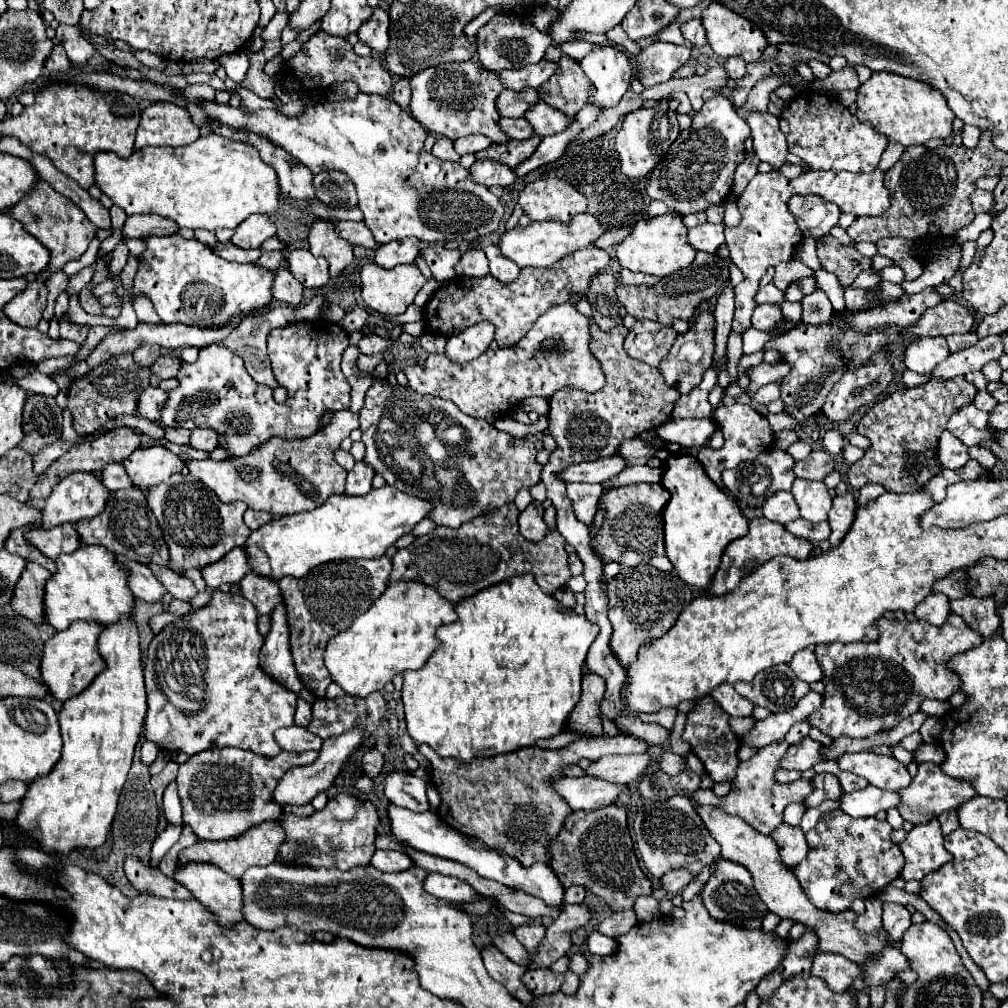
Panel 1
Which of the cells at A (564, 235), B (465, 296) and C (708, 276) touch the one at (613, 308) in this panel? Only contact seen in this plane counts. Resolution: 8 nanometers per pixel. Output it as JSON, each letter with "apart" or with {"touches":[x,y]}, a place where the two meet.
{"A":"apart","B":{"touches":[591,282]},"C":{"touches":[619,300]}}

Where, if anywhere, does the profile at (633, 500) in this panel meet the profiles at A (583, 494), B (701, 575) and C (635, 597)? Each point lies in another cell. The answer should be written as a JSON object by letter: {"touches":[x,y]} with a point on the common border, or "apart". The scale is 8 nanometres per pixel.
{"A":{"touches":[599,498]},"B":{"touches":[662,516]},"C":{"touches":[635,566]}}

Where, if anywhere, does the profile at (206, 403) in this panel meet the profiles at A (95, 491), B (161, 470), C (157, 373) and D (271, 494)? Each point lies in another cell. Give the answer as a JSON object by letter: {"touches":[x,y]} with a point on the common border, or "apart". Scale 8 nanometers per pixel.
{"A":"apart","B":"apart","C":{"touches":[179,370]},"D":{"touches":[271,438]}}

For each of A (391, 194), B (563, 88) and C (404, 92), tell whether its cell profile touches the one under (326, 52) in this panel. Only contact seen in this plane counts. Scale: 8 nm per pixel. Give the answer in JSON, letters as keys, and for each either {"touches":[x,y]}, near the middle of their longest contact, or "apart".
{"A":{"touches":[374,93]},"B":"apart","C":{"touches":[391,87]}}

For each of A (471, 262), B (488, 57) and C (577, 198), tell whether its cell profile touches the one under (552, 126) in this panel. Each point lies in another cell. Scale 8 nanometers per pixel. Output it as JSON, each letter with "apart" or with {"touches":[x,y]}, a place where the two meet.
{"A":"apart","B":"apart","C":"apart"}

